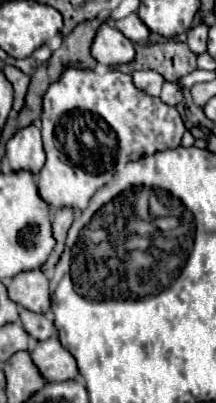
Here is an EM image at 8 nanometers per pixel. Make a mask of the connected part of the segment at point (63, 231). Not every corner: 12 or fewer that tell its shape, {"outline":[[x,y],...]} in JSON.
{"outline":[[68,208],[52,210],[52,236],[50,258],[40,268],[48,272],[60,260],[74,218]]}

